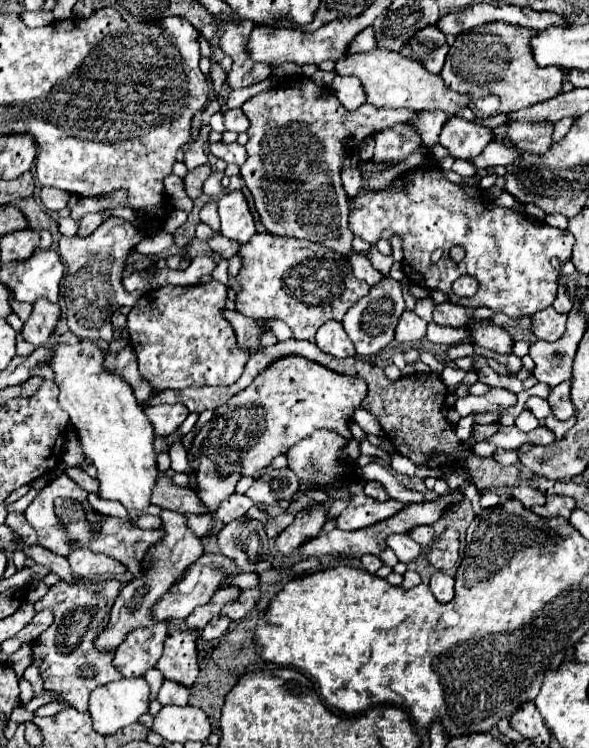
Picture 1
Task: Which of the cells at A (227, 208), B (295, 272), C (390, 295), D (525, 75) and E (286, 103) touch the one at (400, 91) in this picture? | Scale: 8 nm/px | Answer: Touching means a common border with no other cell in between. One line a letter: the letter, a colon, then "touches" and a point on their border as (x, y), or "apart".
A: apart
B: apart
C: apart
D: touches (469, 95)
E: touches (391, 108)

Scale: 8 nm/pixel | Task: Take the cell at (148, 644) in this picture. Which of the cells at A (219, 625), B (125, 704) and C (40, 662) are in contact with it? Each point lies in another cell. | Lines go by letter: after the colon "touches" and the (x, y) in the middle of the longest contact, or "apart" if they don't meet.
A: apart
B: touches (133, 677)
C: touches (115, 666)

